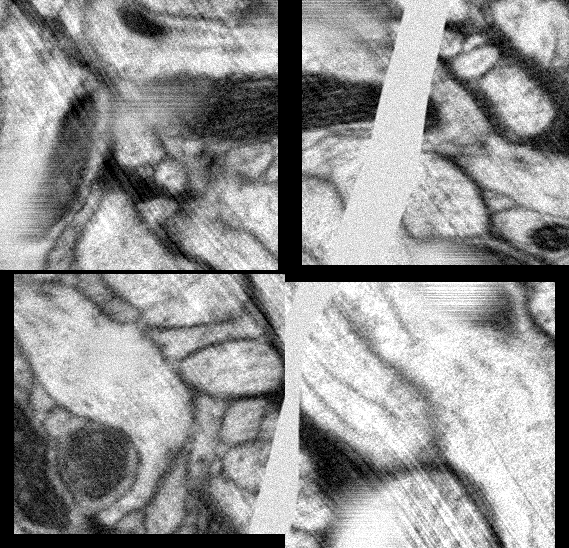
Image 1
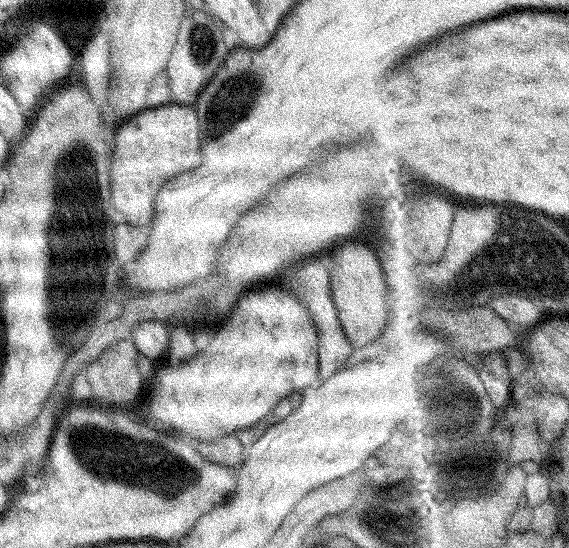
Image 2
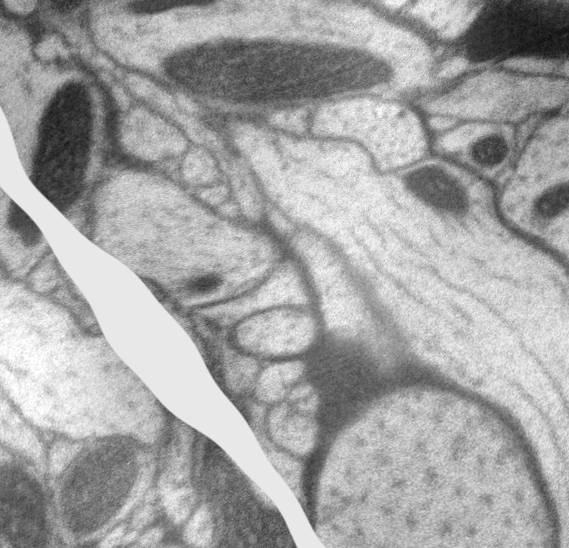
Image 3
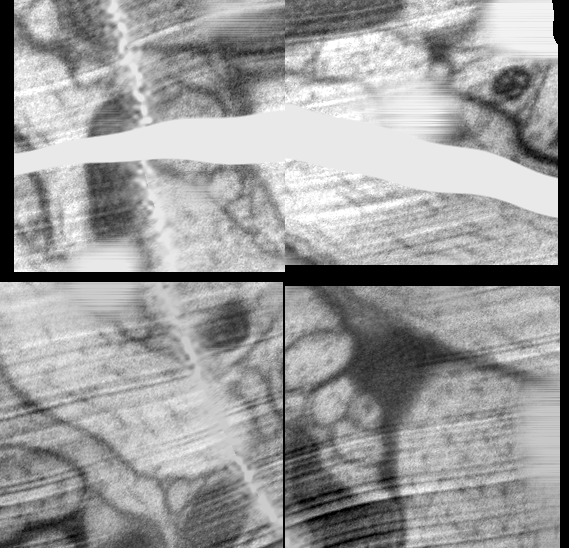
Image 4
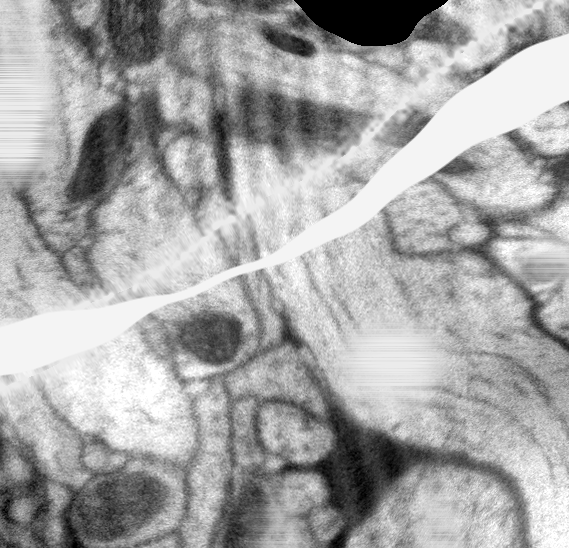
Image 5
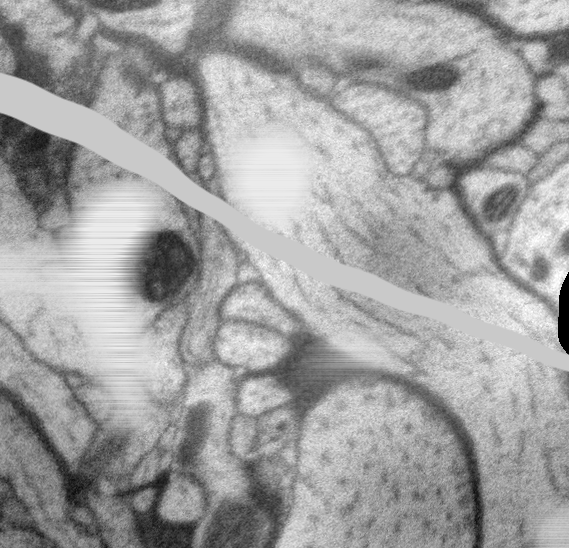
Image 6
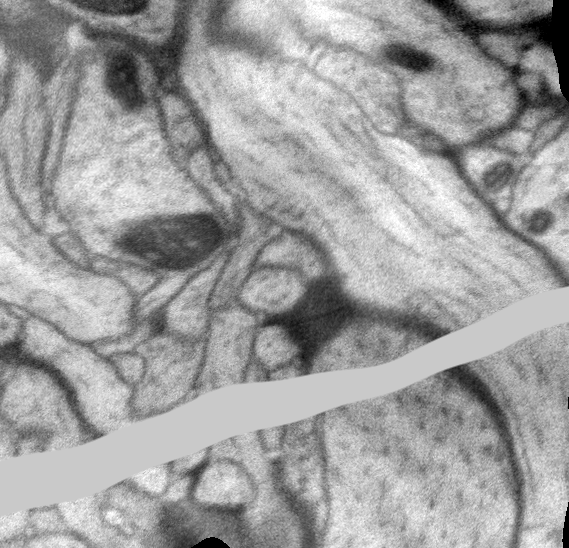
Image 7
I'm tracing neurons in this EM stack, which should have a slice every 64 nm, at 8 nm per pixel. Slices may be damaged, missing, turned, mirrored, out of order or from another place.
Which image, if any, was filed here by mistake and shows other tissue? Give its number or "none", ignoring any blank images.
none

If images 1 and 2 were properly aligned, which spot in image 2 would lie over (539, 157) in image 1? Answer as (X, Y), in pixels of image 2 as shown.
(97, 52)

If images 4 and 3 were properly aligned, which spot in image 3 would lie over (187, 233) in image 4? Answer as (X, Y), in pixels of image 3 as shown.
(153, 217)

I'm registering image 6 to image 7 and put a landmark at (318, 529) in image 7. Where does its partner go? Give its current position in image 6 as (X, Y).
(276, 529)

